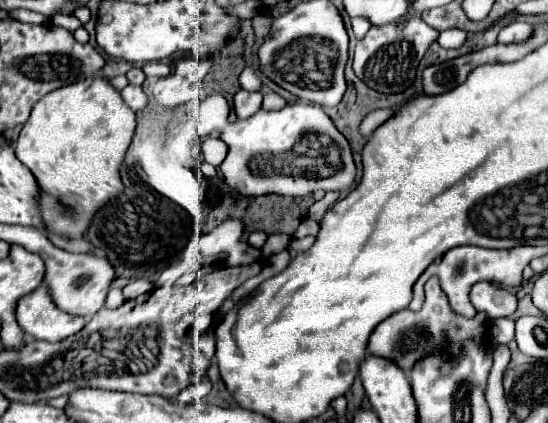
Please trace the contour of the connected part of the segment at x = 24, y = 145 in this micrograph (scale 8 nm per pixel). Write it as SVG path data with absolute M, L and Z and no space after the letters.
M102 77L54 89L32 107L16 141L16 155L42 185L40 205L48 231L84 237L94 209L122 191L120 165L134 129L136 113L122 101L120 91Z

